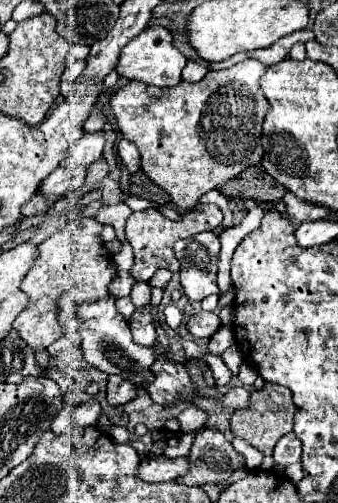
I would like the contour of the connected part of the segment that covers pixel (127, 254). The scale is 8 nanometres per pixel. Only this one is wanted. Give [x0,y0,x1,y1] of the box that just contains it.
[113,240,133,270]

